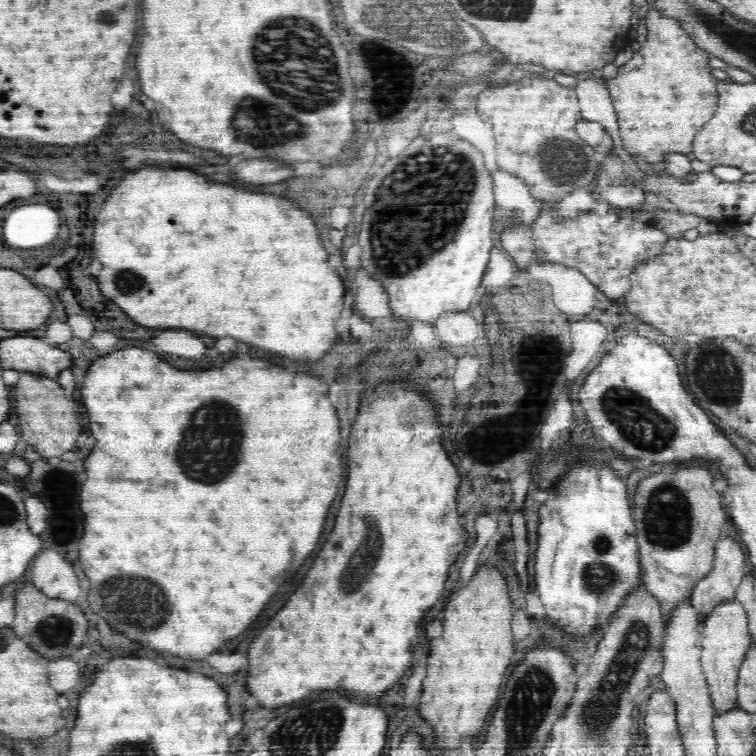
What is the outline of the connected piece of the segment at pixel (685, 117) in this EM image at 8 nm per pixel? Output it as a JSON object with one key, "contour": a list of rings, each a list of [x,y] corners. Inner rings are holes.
{"contour":[[[654,9],[644,17],[642,30],[647,32],[647,39],[640,49],[634,52],[617,70],[614,79],[606,81],[613,107],[616,110],[618,130],[623,148],[630,154],[638,154],[648,162],[660,162],[668,154],[687,155],[692,150],[695,134],[714,116],[718,102],[718,80],[710,74],[708,66],[709,52],[700,48],[688,36],[682,24],[675,17],[661,16]]]}

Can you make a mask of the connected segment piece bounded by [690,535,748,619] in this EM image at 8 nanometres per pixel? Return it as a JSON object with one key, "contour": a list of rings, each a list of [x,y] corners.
{"contour":[[[729,535],[723,536],[716,543],[713,565],[714,568],[696,583],[690,596],[692,610],[702,619],[720,603],[736,599],[737,588],[748,573],[742,546]]]}

